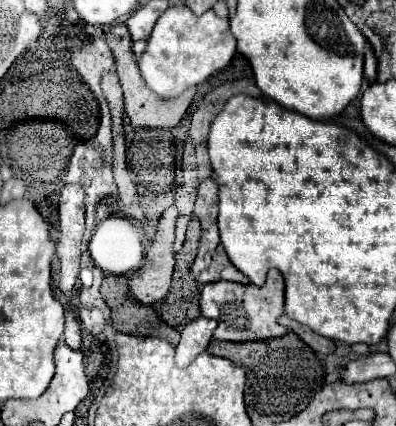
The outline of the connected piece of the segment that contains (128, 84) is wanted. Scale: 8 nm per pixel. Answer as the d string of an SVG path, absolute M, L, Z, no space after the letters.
M117 23L111 27L109 35L107 35L107 43L109 47L113 49L113 55L115 55L115 63L117 63L117 75L119 75L119 81L121 81L121 87L123 87L123 95L125 95L125 113L131 121L133 127L159 127L159 129L169 129L169 127L175 127L185 111L189 109L191 101L193 101L193 95L195 95L195 87L187 89L183 95L175 97L175 99L161 99L157 93L153 93L141 73L139 73L139 67L137 67L137 57L131 49L133 41L131 41L131 35L129 35L129 29L125 23Z

